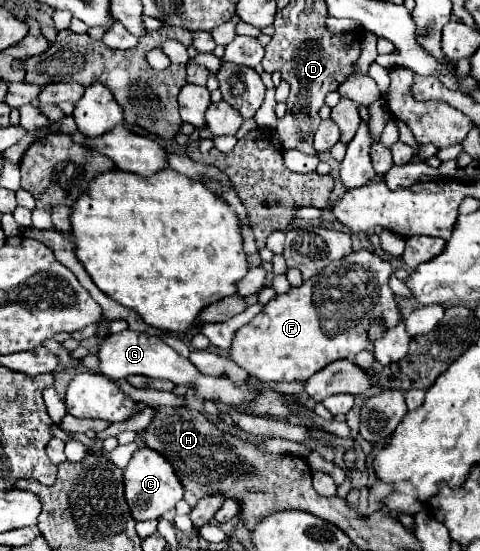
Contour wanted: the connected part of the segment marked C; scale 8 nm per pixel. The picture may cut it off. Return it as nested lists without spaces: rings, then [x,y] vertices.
[[[146,445],[140,447],[126,465],[124,487],[126,501],[132,509],[132,517],[138,521],[162,517],[166,511],[174,509],[174,505],[184,497],[184,485],[180,485],[180,479],[176,477],[176,471],[168,463],[168,459],[162,453],[154,453],[154,449],[148,449]]]

